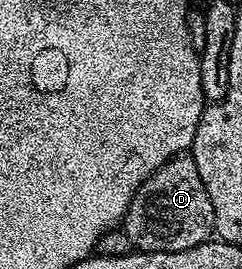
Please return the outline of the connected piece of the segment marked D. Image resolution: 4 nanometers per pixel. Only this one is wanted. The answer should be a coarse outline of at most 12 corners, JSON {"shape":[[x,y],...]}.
{"shape":[[191,155],[142,184],[121,228],[141,252],[212,239],[213,202]]}

